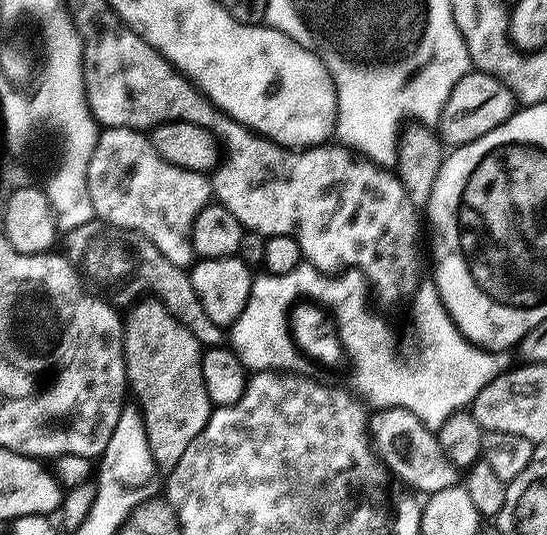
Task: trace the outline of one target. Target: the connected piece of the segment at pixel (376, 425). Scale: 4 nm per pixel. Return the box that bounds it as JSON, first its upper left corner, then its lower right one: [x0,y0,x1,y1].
[370,405,459,493]

